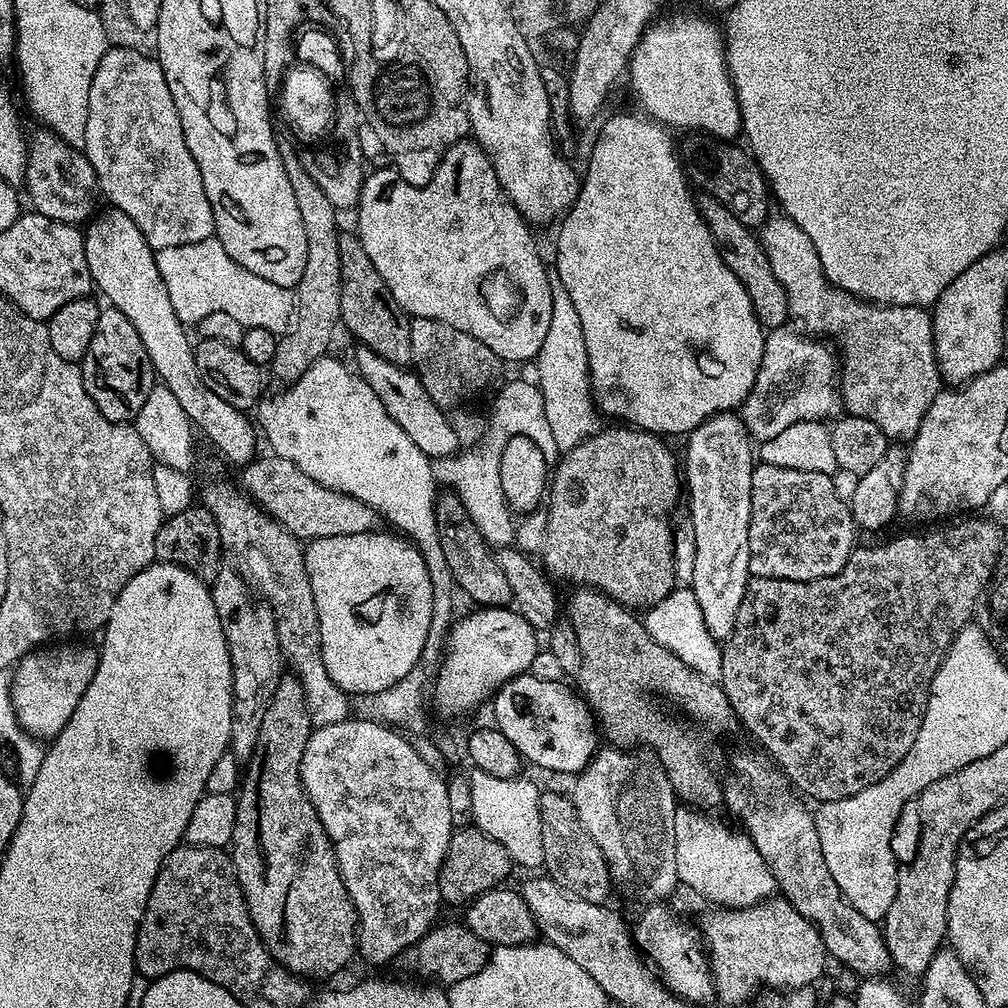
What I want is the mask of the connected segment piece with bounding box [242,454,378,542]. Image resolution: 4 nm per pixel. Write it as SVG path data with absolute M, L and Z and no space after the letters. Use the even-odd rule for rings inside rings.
M275 454L267 455L253 459L252 463L243 469L243 491L247 492L269 516L273 516L286 530L290 530L290 534L294 534L297 540L307 542L318 538L334 538L342 534L362 534L377 527L378 514L370 506L366 506L366 502L314 482L314 478L307 476L302 469L294 466L294 462L286 458Z

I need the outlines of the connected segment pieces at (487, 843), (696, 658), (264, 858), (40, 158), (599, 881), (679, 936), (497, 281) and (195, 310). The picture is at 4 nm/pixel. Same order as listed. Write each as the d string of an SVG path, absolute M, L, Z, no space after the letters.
M469 826L469 828L457 827L450 838L450 846L446 850L446 858L442 862L442 870L440 871L441 901L445 905L467 905L469 900L482 895L483 892L488 892L491 888L501 887L507 881L504 879L508 876L508 868L510 869L510 861L506 850L498 842L494 842L494 838L490 838L475 826Z
M677 586L662 602L651 605L643 613L644 629L654 642L668 648L686 666L690 666L701 676L719 677L722 670L722 648L710 634L706 626L706 618L702 618L702 606L698 606L698 598L694 598L691 587Z
M295 674L281 675L278 686L274 690L274 698L262 718L262 726L258 734L256 749L252 751L252 759L247 761L246 771L243 773L242 783L239 785L238 795L235 797L237 816L234 822L233 836L230 843L230 855L234 862L234 870L236 871L238 882L240 883L240 889L244 895L244 901L250 910L250 918L258 930L260 941L268 947L268 953L270 953L283 968L287 968L289 972L293 972L295 976L307 978L309 981L315 982L315 980L322 979L323 976L332 976L335 972L342 971L343 968L351 962L352 955L354 957L357 955L358 921L356 918L356 907L350 898L350 894L346 890L346 886L342 882L342 874L338 870L336 849L332 847L330 838L326 834L326 830L322 826L322 822L318 818L314 806L308 801L308 796L302 786L302 778L300 777L302 754L306 754L306 742L310 738L310 734L313 730L312 723L310 722L310 714L306 710L306 694L302 690L302 682Z
M42 130L29 143L29 155L25 168L24 187L30 198L33 211L50 218L51 221L81 225L94 213L94 204L98 201L96 175L83 151L68 145L57 133Z
M541 791L538 818L542 822L542 868L546 875L567 893L591 904L604 904L612 891L608 865L601 848L586 833L571 797L565 793Z
M657 902L643 909L644 913L641 914L636 928L634 924L634 943L637 949L654 965L659 979L663 980L664 985L672 991L673 996L684 1002L708 1000L714 996L714 981L709 957L703 947L696 948L697 933L693 929L692 933L678 917L672 916L670 909L664 907L668 906Z
M465 138L459 140L456 144L452 144L449 148L443 149L442 155L444 156L440 160L440 165L432 172L432 177L429 178L428 184L424 184L419 188L416 184L411 184L408 180L403 180L398 173L392 168L380 168L377 172L369 171L364 178L364 185L360 191L360 203L355 209L354 215L356 215L356 228L355 231L360 237L362 246L366 246L366 254L370 254L370 262L374 262L375 268L378 270L378 274L382 274L382 282L386 282L386 286L390 290L390 294L394 294L394 302L398 302L398 306L402 311L408 313L412 318L430 318L431 320L437 320L442 322L446 326L454 326L454 330L462 330L466 334L470 334L474 338L478 338L478 342L482 342L482 346L490 346L490 350L494 350L496 357L501 362L508 362L508 360L528 360L528 362L535 361L538 350L542 350L542 342L546 339L546 333L550 331L550 314L552 313L552 291L550 290L550 272L544 269L544 260L540 257L540 252L536 249L536 240L532 237L533 229L530 227L527 220L521 216L518 209L508 200L508 195L502 190L502 186L498 182L498 174L494 174L494 166L490 162L490 158L484 153L484 148L481 144L477 144L475 139Z
M218 239L203 240L186 246L166 246L156 252L158 274L166 284L170 306L185 326L199 325L206 314L230 314L245 328L261 328L280 334L292 317L293 289L283 288L246 270L222 246Z

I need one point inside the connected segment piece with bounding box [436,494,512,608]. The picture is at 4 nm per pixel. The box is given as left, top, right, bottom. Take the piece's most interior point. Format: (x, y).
(471, 561)

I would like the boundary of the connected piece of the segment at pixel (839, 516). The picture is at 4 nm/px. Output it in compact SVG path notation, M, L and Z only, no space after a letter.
M757 463L750 494L750 562L752 576L779 580L817 580L838 574L850 558L854 541L852 510L836 493L835 479L812 470Z

